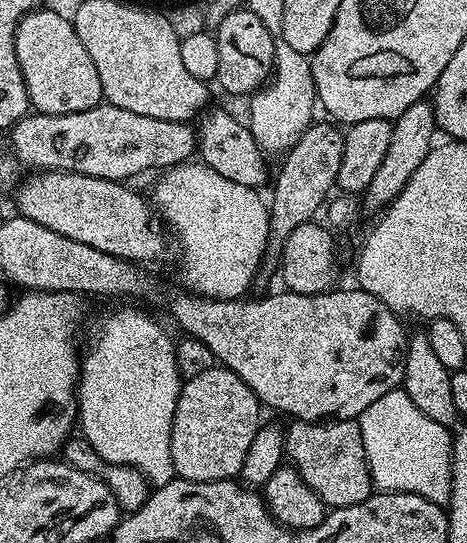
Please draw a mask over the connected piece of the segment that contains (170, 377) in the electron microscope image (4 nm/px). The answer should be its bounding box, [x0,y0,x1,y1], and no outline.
[78,310,184,487]

